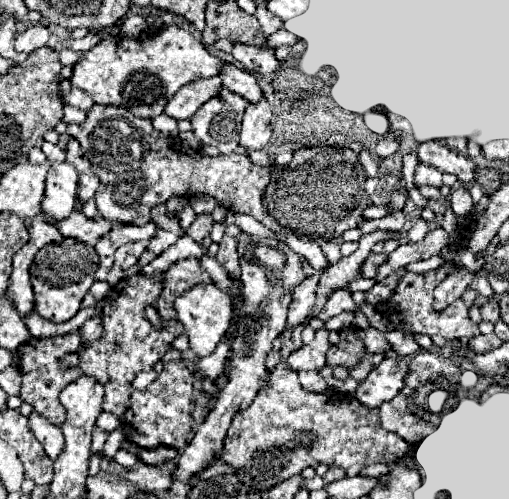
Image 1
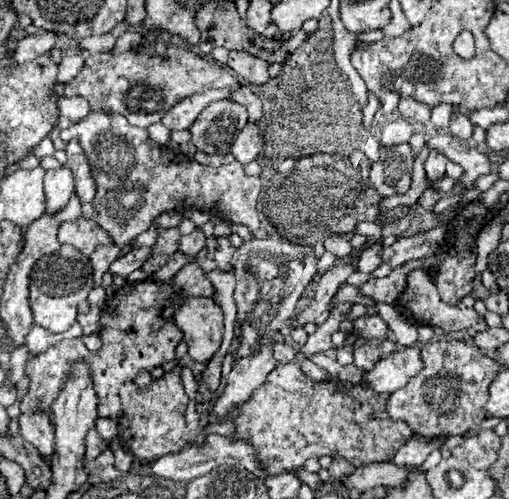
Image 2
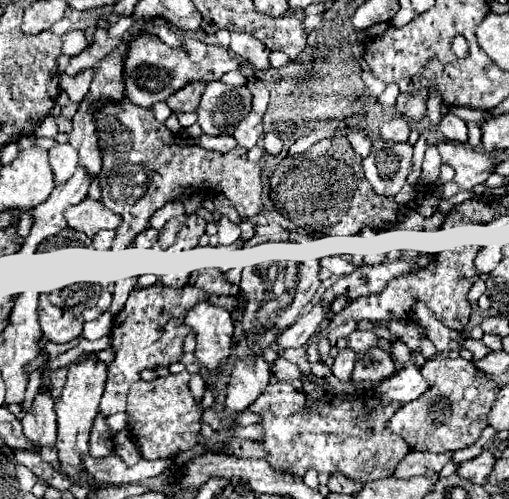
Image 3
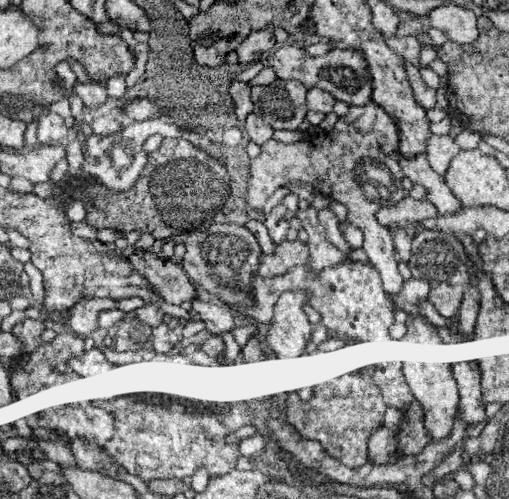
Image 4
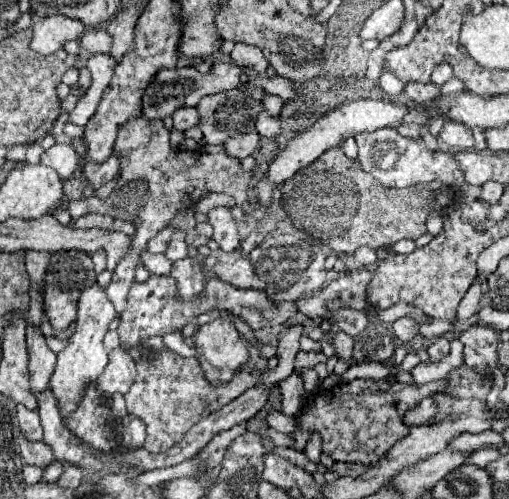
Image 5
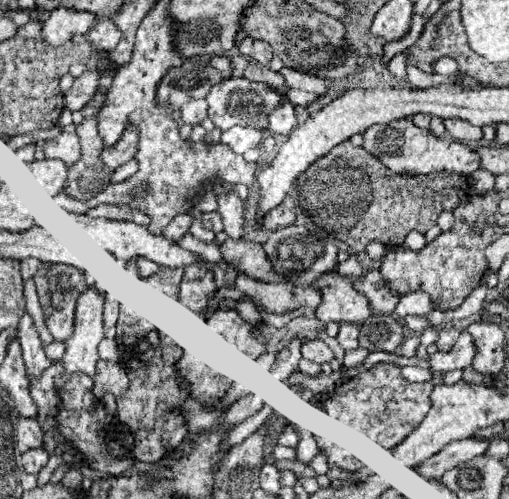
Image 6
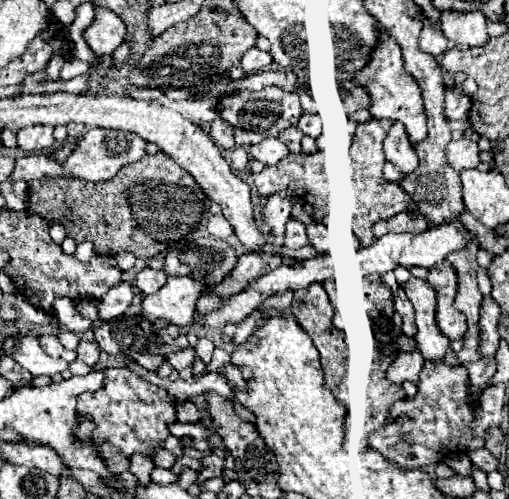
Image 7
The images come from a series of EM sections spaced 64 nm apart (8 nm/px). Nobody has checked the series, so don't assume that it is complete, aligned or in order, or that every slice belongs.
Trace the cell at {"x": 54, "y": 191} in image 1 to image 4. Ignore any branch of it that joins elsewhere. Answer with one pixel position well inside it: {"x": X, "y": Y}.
{"x": 440, "y": 149}

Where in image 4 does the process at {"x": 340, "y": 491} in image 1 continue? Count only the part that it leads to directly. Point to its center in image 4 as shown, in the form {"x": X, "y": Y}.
{"x": 100, "y": 495}

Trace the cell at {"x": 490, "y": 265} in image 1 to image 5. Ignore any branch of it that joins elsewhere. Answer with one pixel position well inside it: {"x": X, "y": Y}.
{"x": 505, "y": 289}

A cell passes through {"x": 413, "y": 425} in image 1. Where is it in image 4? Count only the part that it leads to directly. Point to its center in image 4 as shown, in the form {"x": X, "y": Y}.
{"x": 44, "y": 376}

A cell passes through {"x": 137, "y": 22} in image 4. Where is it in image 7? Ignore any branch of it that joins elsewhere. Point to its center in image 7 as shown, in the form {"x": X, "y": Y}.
{"x": 106, "y": 32}

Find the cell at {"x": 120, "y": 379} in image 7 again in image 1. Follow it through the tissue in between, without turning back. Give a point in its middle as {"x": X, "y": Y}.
{"x": 286, "y": 430}

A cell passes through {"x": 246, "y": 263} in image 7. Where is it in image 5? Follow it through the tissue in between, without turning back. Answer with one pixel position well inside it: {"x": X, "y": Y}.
{"x": 236, "y": 269}

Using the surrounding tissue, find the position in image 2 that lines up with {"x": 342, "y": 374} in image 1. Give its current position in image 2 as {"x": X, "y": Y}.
{"x": 347, "y": 366}

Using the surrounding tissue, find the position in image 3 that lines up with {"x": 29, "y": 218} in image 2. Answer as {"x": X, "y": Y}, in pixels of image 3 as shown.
{"x": 33, "y": 200}

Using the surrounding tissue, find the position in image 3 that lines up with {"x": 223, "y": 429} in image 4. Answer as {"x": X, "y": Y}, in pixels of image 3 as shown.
{"x": 289, "y": 420}

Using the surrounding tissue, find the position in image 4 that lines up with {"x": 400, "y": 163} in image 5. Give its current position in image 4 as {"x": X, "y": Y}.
{"x": 107, "y": 157}

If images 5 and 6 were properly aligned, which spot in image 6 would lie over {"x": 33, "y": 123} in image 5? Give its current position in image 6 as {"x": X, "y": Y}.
{"x": 40, "y": 115}

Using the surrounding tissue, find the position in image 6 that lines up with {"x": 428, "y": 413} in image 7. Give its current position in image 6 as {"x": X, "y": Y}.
{"x": 90, "y": 419}

